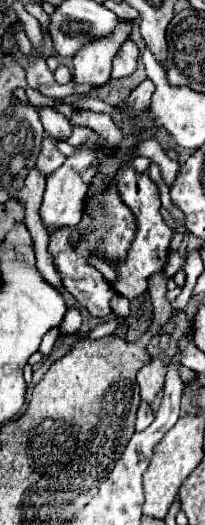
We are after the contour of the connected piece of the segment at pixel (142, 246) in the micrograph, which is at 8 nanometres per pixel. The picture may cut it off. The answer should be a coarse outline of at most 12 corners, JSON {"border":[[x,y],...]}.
{"border":[[146,173],[114,175],[136,217],[134,243],[114,263],[110,287],[136,299],[162,273],[172,231],[160,215],[160,191]]}

